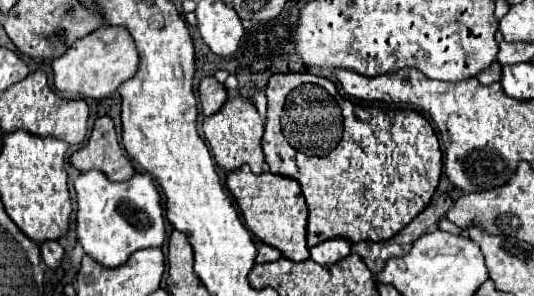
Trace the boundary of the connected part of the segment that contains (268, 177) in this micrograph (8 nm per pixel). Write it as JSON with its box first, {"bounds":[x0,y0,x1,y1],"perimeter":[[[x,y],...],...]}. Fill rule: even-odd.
{"bounds":[226,166,310,262],"perimeter":[[[242,166],[228,174],[226,186],[230,194],[236,198],[236,204],[244,216],[246,226],[268,246],[274,246],[282,252],[284,258],[294,262],[304,262],[310,258],[310,250],[306,246],[306,224],[308,224],[308,208],[306,200],[300,192],[300,184],[292,178],[276,176],[276,174],[252,174],[248,166]]]}

